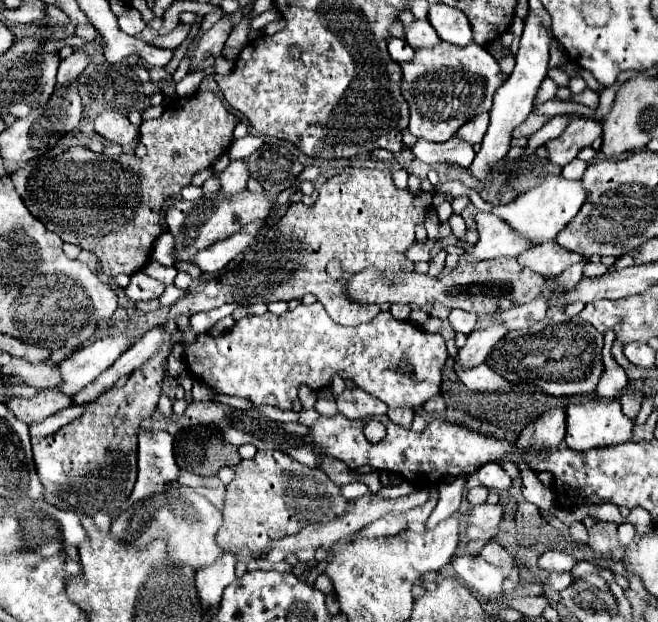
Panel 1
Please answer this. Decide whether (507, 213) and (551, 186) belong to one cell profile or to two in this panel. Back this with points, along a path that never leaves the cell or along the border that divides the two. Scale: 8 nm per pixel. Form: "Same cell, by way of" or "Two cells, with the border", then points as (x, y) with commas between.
Same cell, by way of (532, 204)

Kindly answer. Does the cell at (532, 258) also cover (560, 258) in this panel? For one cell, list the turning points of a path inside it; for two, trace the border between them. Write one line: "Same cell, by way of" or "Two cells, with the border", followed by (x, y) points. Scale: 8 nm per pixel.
Same cell, by way of (546, 258)

